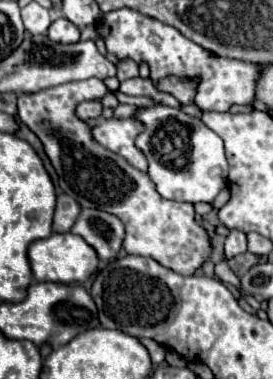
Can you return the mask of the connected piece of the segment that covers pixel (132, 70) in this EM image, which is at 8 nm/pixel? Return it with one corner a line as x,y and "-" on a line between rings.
120,61
118,63
118,81
126,81
126,79
134,79
138,77
138,65
134,61

